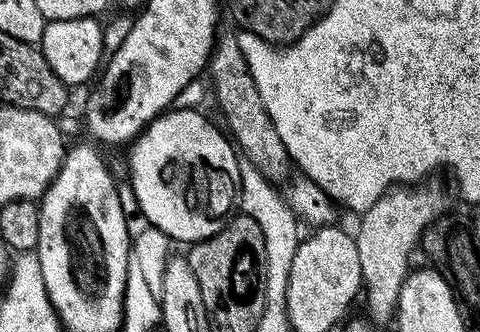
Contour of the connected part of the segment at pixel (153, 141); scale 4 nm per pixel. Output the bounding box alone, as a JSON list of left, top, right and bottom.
[128,106,241,246]

